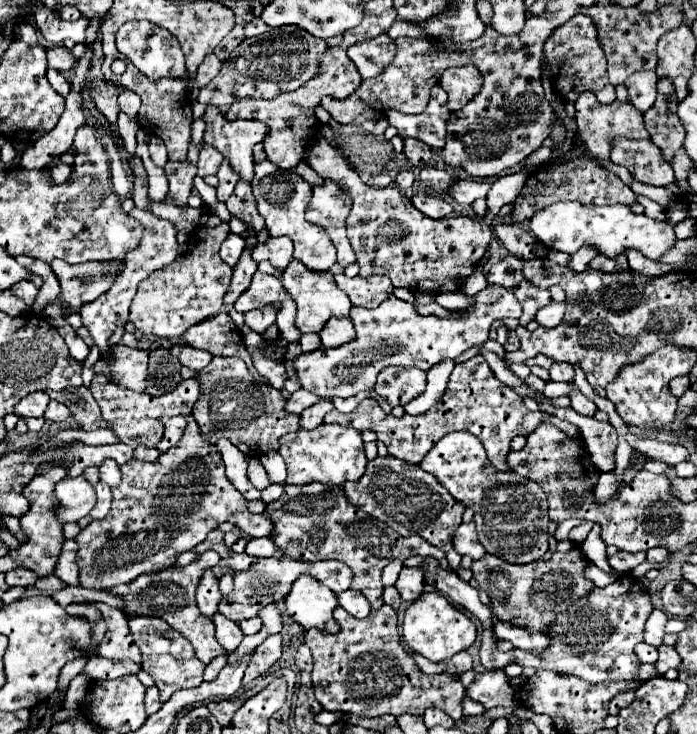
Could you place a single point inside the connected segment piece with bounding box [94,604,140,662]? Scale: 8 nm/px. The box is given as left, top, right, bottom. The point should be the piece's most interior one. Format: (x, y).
(117, 644)

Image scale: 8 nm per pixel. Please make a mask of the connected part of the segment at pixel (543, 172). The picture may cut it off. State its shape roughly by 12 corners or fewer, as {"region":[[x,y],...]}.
{"region":[[594,158],[534,170],[514,220],[558,200],[634,204],[634,192]]}

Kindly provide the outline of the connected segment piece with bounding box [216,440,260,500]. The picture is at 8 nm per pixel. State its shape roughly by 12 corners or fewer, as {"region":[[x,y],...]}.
{"region":[[232,442],[216,444],[228,480],[246,500],[260,492],[246,476],[248,458]]}

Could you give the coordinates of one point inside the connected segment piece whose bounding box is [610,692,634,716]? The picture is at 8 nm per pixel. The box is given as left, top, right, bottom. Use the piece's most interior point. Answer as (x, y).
(621, 700)

